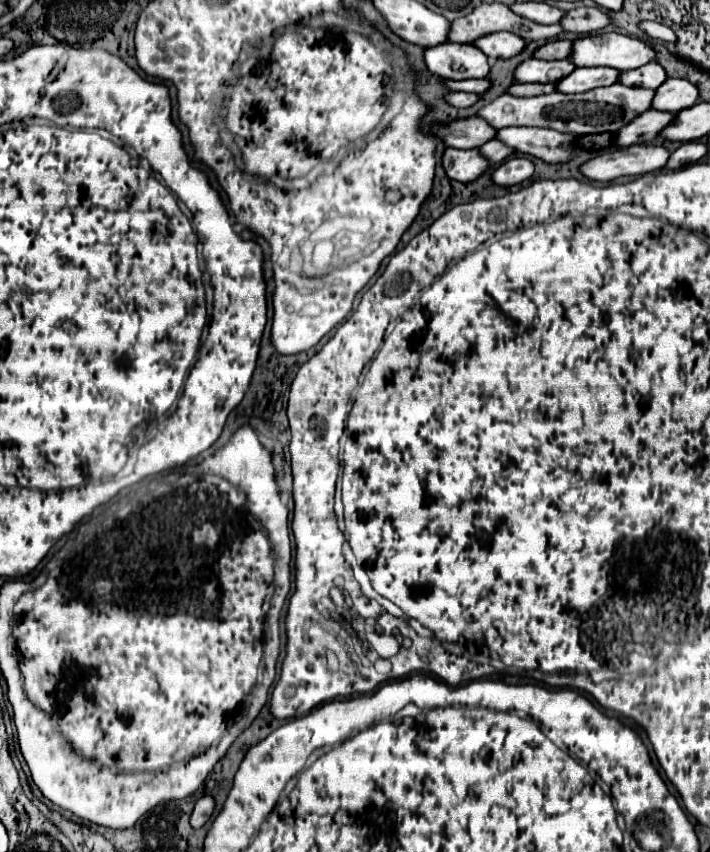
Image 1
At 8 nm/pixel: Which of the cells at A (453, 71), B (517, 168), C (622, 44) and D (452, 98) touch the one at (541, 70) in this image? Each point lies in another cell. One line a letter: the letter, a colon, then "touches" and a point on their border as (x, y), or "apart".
A: apart
B: apart
C: touches (572, 62)
D: apart

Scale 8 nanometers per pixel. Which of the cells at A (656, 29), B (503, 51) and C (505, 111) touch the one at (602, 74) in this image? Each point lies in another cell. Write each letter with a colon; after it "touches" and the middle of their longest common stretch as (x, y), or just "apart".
A: apart
B: apart
C: touches (585, 91)

